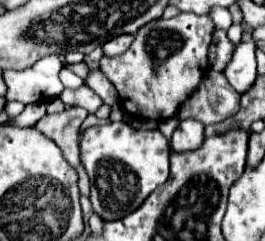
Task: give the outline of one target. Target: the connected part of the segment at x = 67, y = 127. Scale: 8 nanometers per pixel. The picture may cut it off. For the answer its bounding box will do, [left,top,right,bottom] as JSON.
[34,107,90,197]

